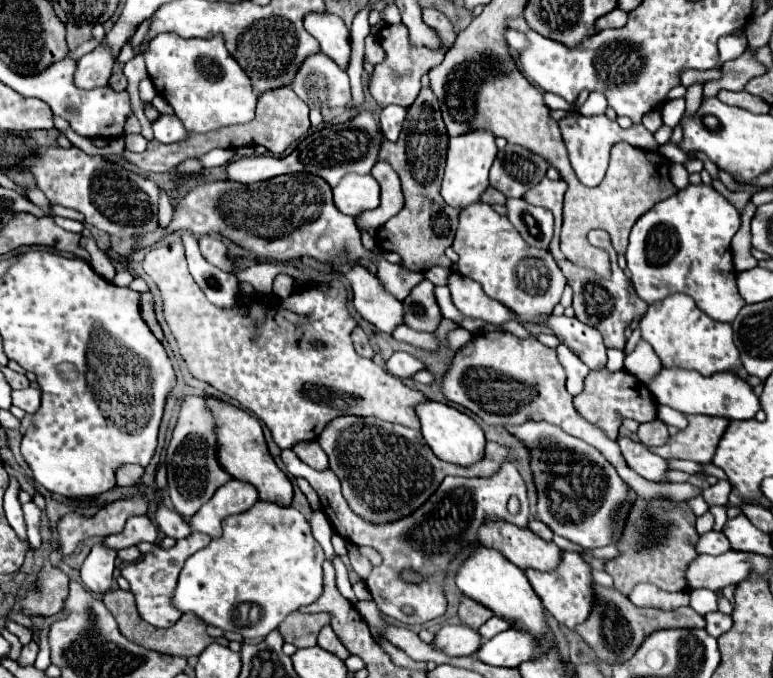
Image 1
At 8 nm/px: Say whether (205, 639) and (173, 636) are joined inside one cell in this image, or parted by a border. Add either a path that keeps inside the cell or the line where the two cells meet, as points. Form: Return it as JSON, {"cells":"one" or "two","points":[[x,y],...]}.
{"cells":"one","points":[[189,635]]}

